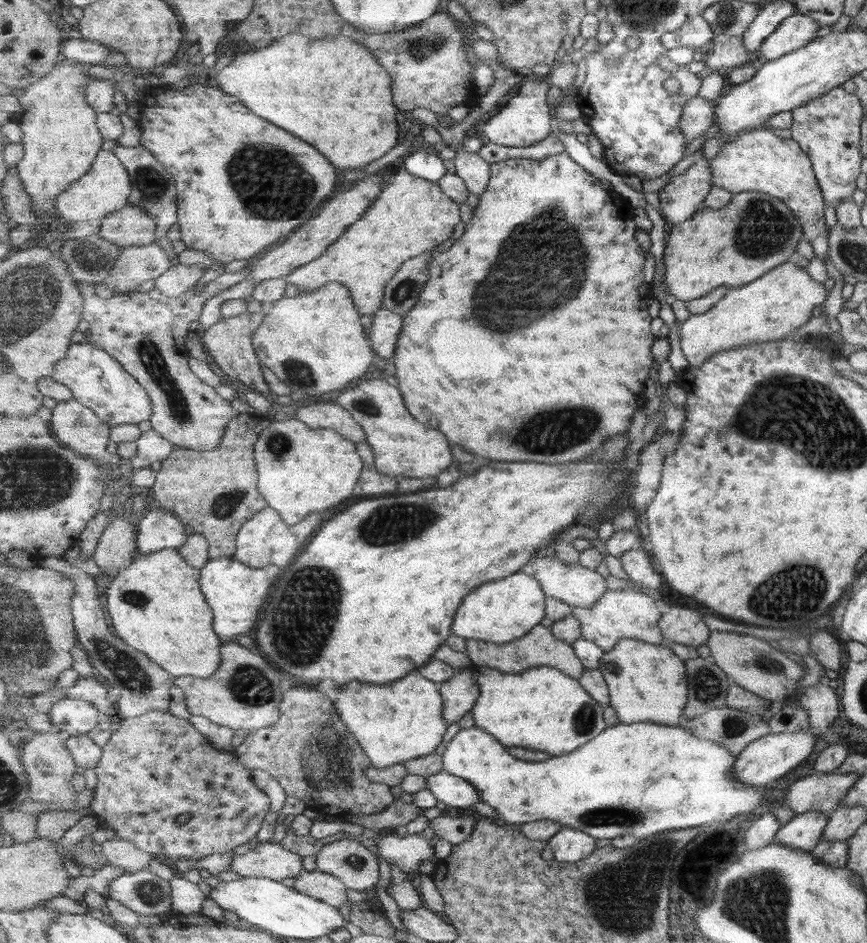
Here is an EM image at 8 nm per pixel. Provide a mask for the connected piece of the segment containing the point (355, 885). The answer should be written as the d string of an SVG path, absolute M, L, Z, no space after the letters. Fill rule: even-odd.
M343 838L327 843L315 856L316 870L335 875L354 891L370 890L379 882L379 860L369 848L365 848L359 841Z

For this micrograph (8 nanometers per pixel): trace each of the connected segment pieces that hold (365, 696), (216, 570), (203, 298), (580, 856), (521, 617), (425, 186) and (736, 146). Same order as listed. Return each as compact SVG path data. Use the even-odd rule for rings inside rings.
M417 672L391 684L349 682L339 688L336 707L343 722L359 738L376 767L393 766L413 758L434 754L443 742L449 723L443 718L444 700L440 685Z
M231 556L210 559L201 570L200 584L203 594L215 614L214 630L221 638L233 640L235 636L247 634L257 626L259 612L269 598L269 586L279 580L283 568L269 565L256 569Z
M244 267L234 274L223 273L209 281L201 291L191 290L179 298L171 298L159 289L101 298L88 283L77 281L86 300L82 318L91 332L89 340L106 350L123 368L132 374L150 394L154 403L151 425L177 447L198 451L215 450L226 433L226 426L240 413L231 406L231 400L219 396L215 387L197 378L190 368L186 342L191 334L191 322L202 317L206 302L220 292L248 278L251 268Z
M563 827L548 841L549 852L561 862L582 861L597 849L597 840L590 834L571 827Z
M521 571L512 574L510 577L499 579L499 582L489 582L487 586L481 586L479 590L471 592L467 596L467 602L459 608L453 635L463 636L463 639L477 638L477 640L504 644L521 639L530 634L539 625L539 622L546 618L546 592L543 590L537 577L529 576Z
M404 168L393 173L384 185L383 194L345 236L335 241L323 256L284 279L301 292L315 292L328 282L342 282L355 298L358 311L374 316L384 307L386 286L403 262L451 242L460 222L461 206L442 192L439 183L415 176Z
M762 127L739 133L729 141L719 142L719 146L715 158L707 160L712 184L728 190L732 196L759 192L779 200L802 226L802 234L811 244L814 256L824 262L825 254L828 254L828 229L823 219L823 198L811 172L811 164L797 143L789 138L777 138L770 128Z

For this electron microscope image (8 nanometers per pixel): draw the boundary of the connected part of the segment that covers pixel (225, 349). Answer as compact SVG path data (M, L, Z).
M249 311L233 318L223 317L215 326L204 330L202 341L225 376L239 380L244 387L255 389L274 401L275 394L267 384L262 369L263 364L254 347L254 334L263 324L265 317L265 312L253 313Z

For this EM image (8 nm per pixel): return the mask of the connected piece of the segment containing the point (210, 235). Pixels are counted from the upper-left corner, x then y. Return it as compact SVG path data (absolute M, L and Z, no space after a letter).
M195 82L189 86L175 88L173 86L165 86L165 88L157 88L155 96L148 95L143 98L140 107L139 126L142 132L140 145L151 151L159 163L174 176L178 185L178 225L181 226L180 234L182 245L187 249L199 250L206 252L214 258L215 261L228 263L233 260L246 260L250 262L254 258L263 255L265 251L271 248L271 244L275 244L279 238L287 238L295 230L298 230L302 224L305 224L310 218L313 218L313 212L319 208L319 204L335 190L337 186L337 170L335 166L319 152L315 150L311 144L299 140L297 136L293 136L291 132L267 122L265 118L259 118L257 114L253 114L240 98L227 94L221 88L204 84L203 82Z

